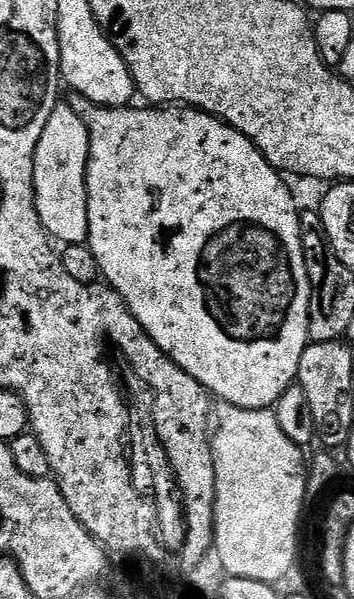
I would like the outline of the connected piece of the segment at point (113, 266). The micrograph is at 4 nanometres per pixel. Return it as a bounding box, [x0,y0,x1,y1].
[64,90,312,409]

